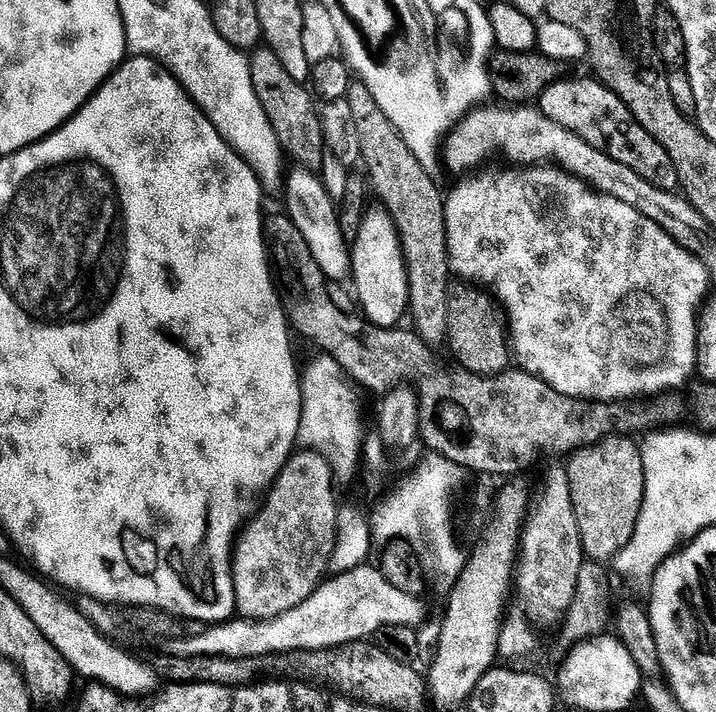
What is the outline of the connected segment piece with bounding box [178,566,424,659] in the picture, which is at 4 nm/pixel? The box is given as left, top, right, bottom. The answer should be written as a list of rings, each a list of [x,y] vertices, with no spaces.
[[[363,566],[325,579],[310,598],[294,610],[286,610],[273,620],[233,618],[205,627],[197,636],[185,635],[178,648],[185,656],[224,656],[226,659],[281,657],[290,652],[319,652],[375,637],[382,626],[421,627],[424,620],[423,599],[402,593],[390,586],[379,567]]]

